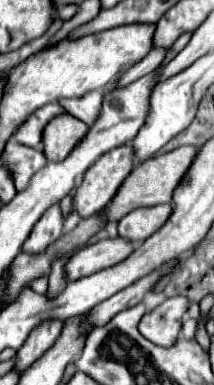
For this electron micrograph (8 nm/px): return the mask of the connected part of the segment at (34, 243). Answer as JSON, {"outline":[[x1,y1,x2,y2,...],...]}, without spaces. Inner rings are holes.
{"outline":[[54,204,46,214,36,222,34,230,30,232,30,238,26,240,26,246,22,246,22,252,26,254,42,254,50,244,54,244,62,236,62,212,60,206]]}

